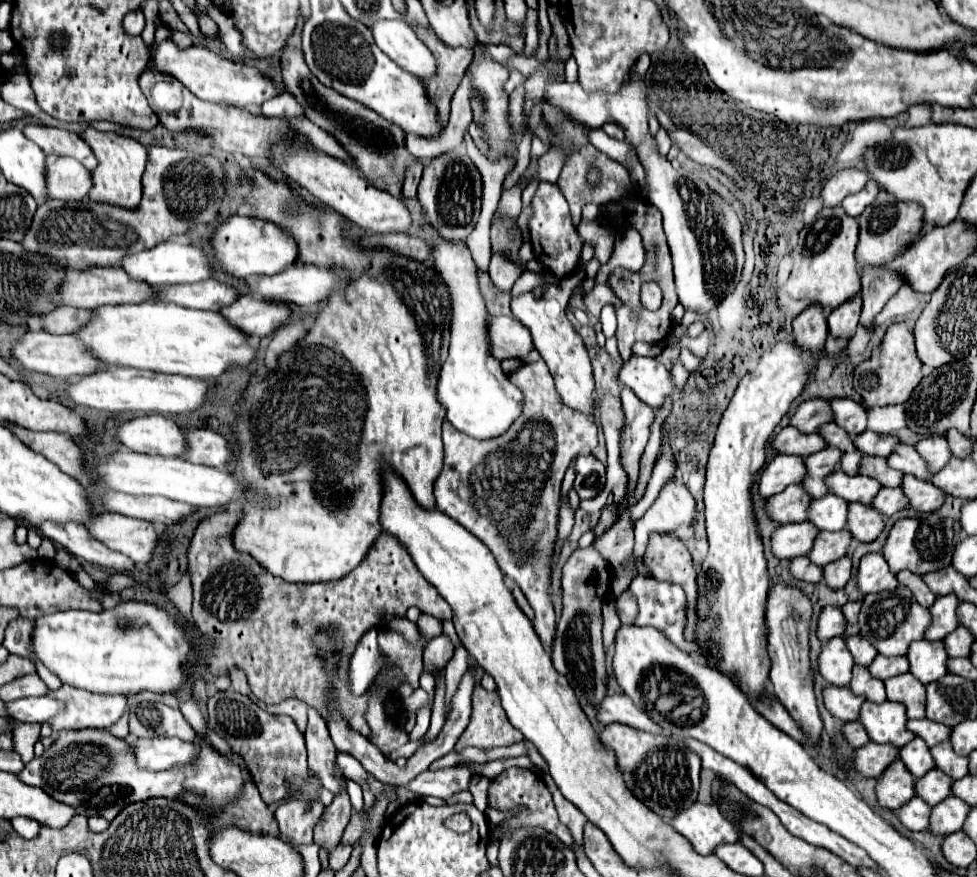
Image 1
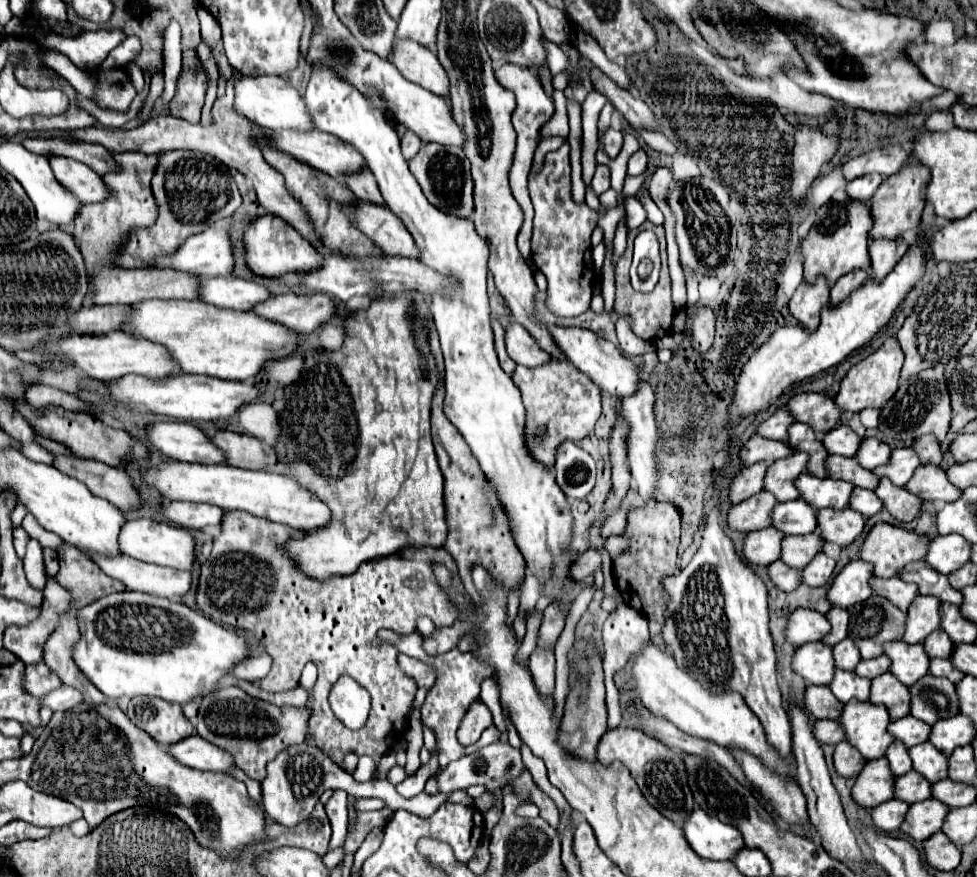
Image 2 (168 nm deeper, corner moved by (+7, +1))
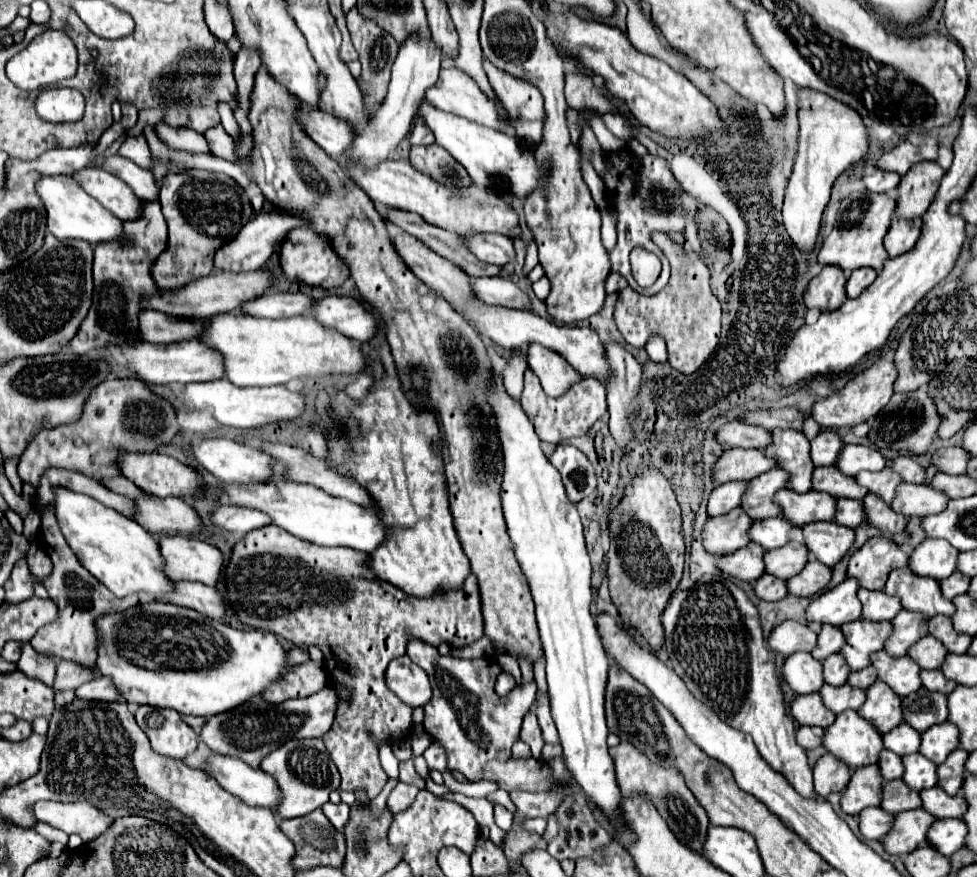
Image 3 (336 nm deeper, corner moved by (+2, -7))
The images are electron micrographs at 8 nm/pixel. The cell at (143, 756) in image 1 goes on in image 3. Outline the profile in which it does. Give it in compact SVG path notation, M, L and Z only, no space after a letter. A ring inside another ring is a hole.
M212 752L206 760L206 772L210 772L210 776L230 794L240 796L250 806L266 806L274 810L280 802L280 790L274 778L262 770L246 766L246 762L238 762L238 758L226 758Z

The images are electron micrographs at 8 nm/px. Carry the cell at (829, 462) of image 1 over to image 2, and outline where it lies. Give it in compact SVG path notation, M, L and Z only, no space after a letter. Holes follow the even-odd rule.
M793 452L783 460L773 462L767 472L765 472L765 482L763 488L771 492L777 502L787 502L799 498L797 488L793 486L793 478L797 478L801 472L805 472L807 464L807 454L805 452Z

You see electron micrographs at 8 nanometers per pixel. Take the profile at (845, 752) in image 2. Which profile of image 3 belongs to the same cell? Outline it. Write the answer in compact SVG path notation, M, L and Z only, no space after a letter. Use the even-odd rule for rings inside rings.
M824 754L814 766L814 788L816 792L826 798L830 792L842 792L846 782L850 782L850 766L846 762L838 762L832 754Z

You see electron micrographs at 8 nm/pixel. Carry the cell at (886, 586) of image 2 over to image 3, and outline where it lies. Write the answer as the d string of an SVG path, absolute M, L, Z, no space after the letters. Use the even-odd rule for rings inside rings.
M860 588L858 598L862 602L862 616L870 620L892 620L902 610L898 598L888 596L884 590L874 592L874 590Z

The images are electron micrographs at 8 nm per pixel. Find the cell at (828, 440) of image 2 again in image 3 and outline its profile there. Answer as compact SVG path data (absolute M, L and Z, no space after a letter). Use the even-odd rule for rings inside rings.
M822 430L810 444L810 456L814 466L832 466L838 462L838 454L844 446L844 440L834 430Z

